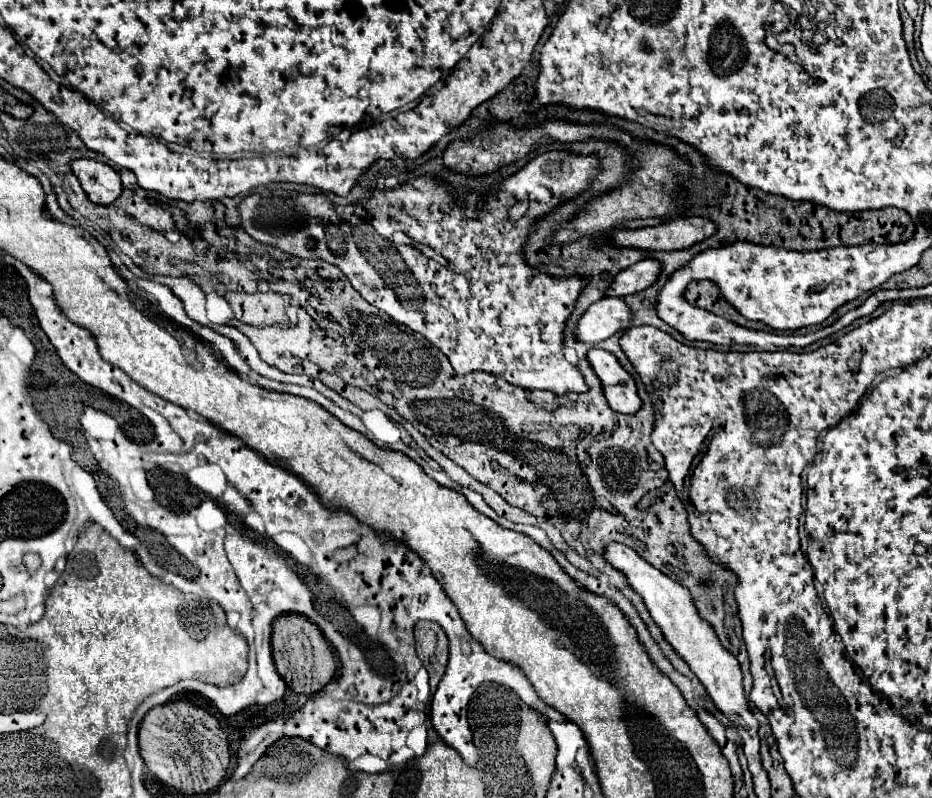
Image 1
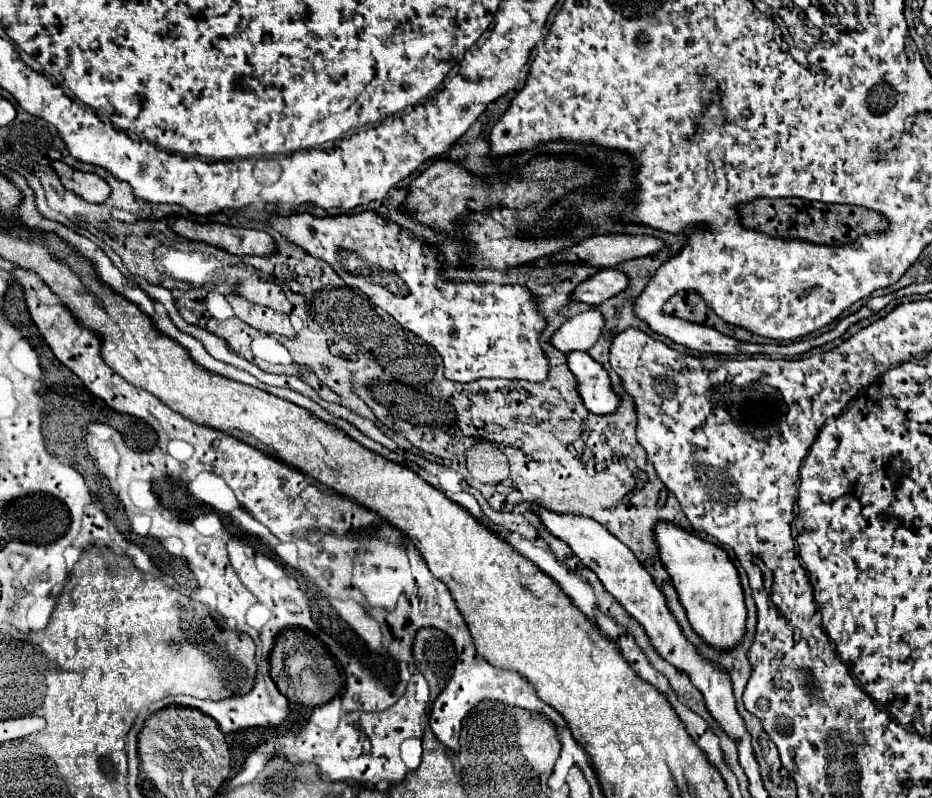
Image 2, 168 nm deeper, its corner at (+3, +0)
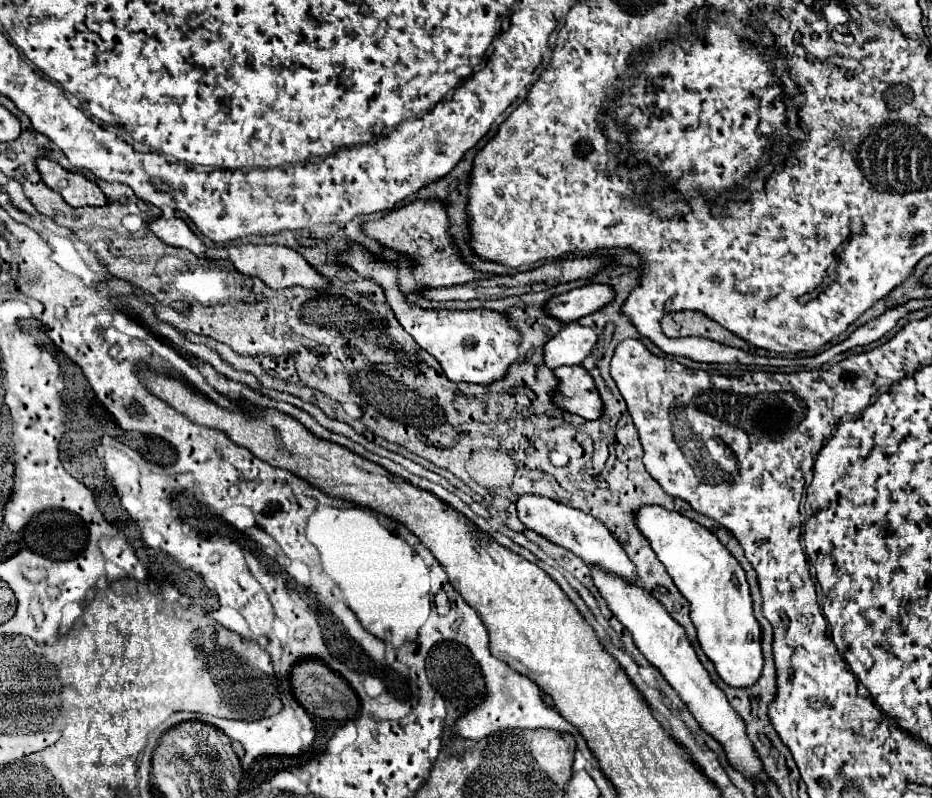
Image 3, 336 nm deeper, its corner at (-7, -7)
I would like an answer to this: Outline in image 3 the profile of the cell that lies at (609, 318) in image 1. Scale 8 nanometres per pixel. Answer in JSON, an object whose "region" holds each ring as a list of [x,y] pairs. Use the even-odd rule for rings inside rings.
{"region":[[[575,322],[567,324],[547,342],[545,364],[549,368],[581,364],[591,354],[593,344],[597,344],[597,332],[593,332],[593,328]]]}

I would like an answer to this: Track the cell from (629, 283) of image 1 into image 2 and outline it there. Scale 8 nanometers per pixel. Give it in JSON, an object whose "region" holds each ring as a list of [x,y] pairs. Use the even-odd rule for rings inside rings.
{"region":[[[601,269],[573,289],[571,301],[601,305],[603,301],[621,293],[625,287],[627,287],[627,277],[623,277],[617,269]]]}

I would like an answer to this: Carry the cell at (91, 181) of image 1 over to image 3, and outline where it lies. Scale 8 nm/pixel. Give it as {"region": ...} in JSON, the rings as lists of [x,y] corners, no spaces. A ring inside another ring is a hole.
{"region":[[[37,158],[37,170],[41,172],[43,182],[59,192],[69,206],[105,206],[107,196],[99,190],[99,186],[87,180],[79,172],[67,172],[57,162],[47,158]]]}

